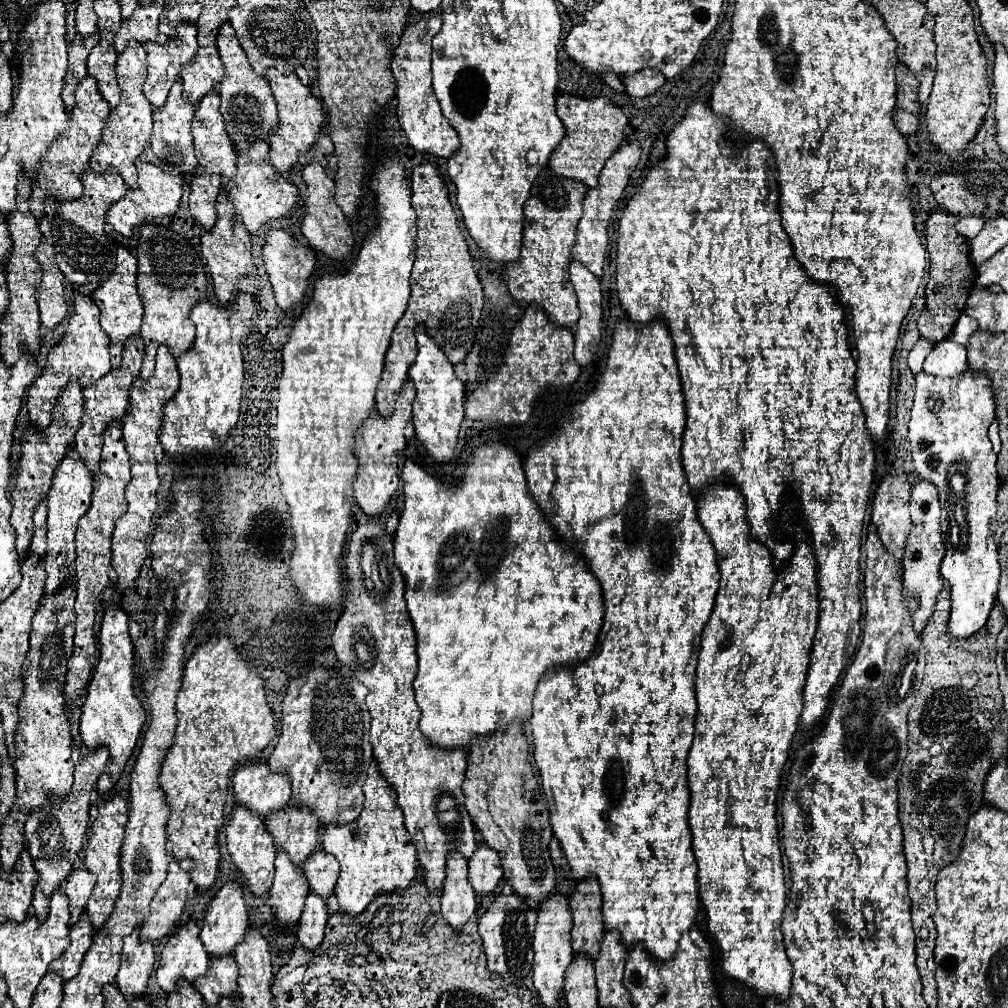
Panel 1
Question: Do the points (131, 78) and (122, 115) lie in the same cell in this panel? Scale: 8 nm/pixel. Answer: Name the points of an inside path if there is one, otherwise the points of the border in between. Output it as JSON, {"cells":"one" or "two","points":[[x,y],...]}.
{"cells":"one","points":[[125,96]]}

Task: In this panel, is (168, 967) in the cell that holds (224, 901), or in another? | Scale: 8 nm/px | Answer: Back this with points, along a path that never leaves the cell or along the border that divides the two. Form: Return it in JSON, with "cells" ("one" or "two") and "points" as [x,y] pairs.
{"cells":"two","points":[[200,922],[200,937],[202,943],[205,945],[206,951],[209,953],[209,956],[211,958]]}

